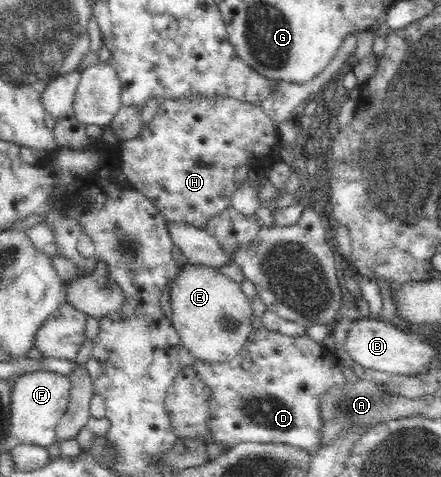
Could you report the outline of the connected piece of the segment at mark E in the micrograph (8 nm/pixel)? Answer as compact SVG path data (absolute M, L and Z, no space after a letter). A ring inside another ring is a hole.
M182 263L169 280L170 307L168 312L175 331L181 338L181 346L198 361L230 361L242 350L250 337L252 327L251 299L242 293L240 283L232 281L228 275L220 273L214 266L206 264Z

